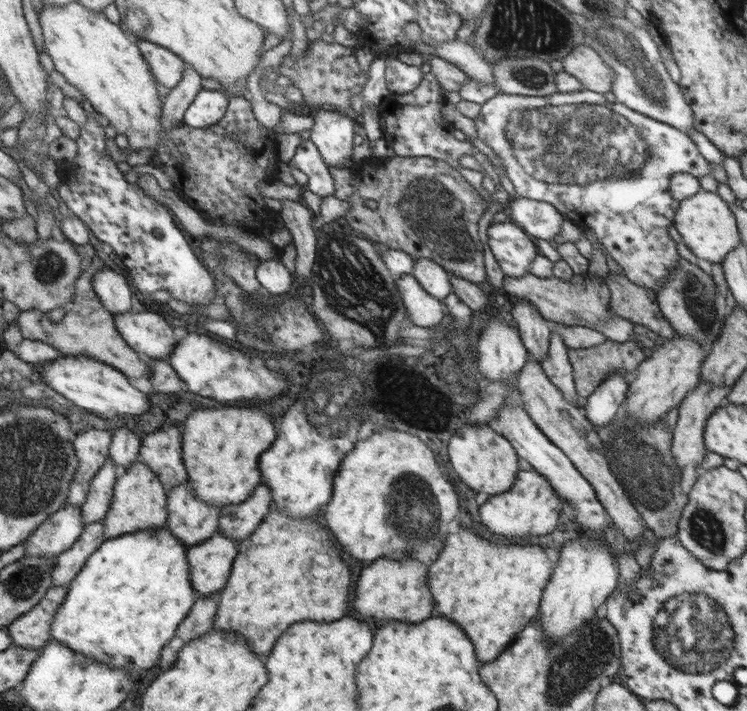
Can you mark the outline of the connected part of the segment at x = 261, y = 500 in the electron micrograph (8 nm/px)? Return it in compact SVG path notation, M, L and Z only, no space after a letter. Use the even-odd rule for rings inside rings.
M266 483L258 485L258 494L237 505L220 508L219 533L238 541L250 537L272 511L273 494Z

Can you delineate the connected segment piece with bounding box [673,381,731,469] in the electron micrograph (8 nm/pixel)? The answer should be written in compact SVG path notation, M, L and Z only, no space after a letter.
M702 381L701 383L702 386L698 386L698 390L694 390L694 393L686 398L686 402L682 402L679 406L678 421L674 426L673 453L677 456L678 466L683 469L688 464L696 464L697 468L700 469L704 451L707 449L703 439L703 428L708 417L722 404L731 390L726 386L716 386L714 388L712 384L708 384L708 381Z

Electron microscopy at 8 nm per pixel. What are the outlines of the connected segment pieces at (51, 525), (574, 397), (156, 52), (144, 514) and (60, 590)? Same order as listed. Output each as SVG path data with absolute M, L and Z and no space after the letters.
M68 504L36 530L27 544L28 557L59 557L86 533L82 508Z
M551 331L547 355L540 363L548 378L553 382L552 384L562 392L564 400L572 403L574 407L581 404L582 400L575 388L567 346L556 331Z
M138 38L137 43L158 84L169 89L174 88L183 77L185 62L162 45L142 38Z
M138 460L119 478L112 508L105 520L106 536L108 539L113 539L140 532L140 530L164 526L167 524L168 514L166 489L162 486L162 481L145 462Z
M71 585L54 586L50 592L42 599L41 604L33 608L25 616L20 617L8 629L15 638L15 644L24 648L42 650L53 642L53 626L57 620L57 614L61 610L61 606L65 604L69 597Z

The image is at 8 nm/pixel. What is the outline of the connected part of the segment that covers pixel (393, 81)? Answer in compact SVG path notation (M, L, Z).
M393 58L386 62L385 82L392 95L412 92L421 84L425 76L421 67L408 65Z

